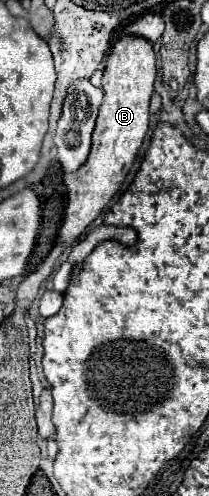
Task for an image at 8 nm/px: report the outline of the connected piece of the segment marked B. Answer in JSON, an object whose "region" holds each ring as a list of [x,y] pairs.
{"region":[[[120,37],[110,49],[108,63],[104,69],[104,101],[96,119],[96,133],[92,135],[90,155],[82,169],[66,173],[64,185],[68,189],[68,203],[64,213],[64,225],[56,239],[56,247],[70,247],[86,231],[86,227],[102,213],[102,209],[114,197],[126,173],[130,171],[148,131],[148,105],[154,93],[154,77],[156,55],[152,43],[146,43],[140,37]]]}

